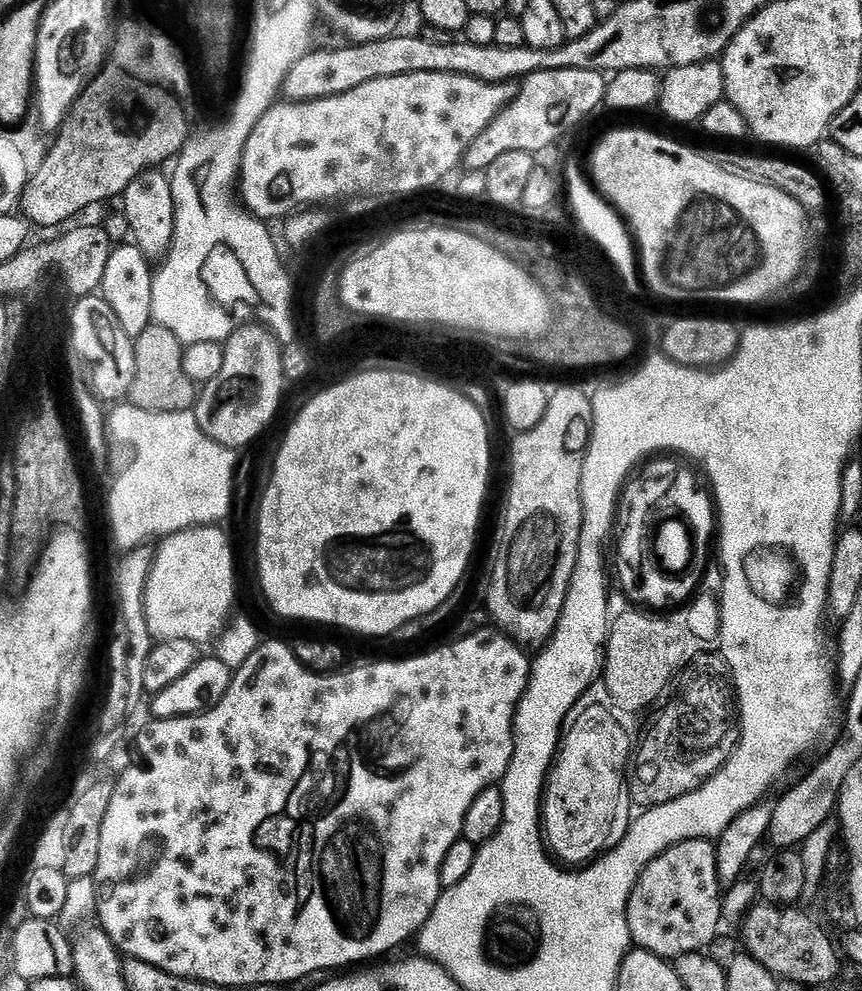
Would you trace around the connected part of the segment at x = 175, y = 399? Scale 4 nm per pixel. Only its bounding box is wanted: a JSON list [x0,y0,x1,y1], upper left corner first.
[127,323,198,412]

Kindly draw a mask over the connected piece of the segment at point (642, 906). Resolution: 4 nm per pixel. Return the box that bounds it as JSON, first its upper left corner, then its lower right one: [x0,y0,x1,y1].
[628,840,722,962]

